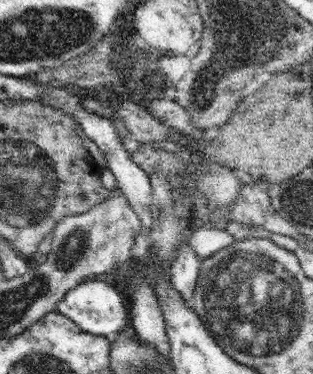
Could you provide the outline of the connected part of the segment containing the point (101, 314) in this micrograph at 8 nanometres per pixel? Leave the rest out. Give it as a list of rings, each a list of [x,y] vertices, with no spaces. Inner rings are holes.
[[[90,278],[81,284],[78,284],[73,290],[70,290],[63,300],[57,303],[59,312],[72,319],[84,332],[91,335],[117,337],[122,333],[126,326],[126,306],[124,306],[123,297],[116,286],[111,286],[108,282]]]

